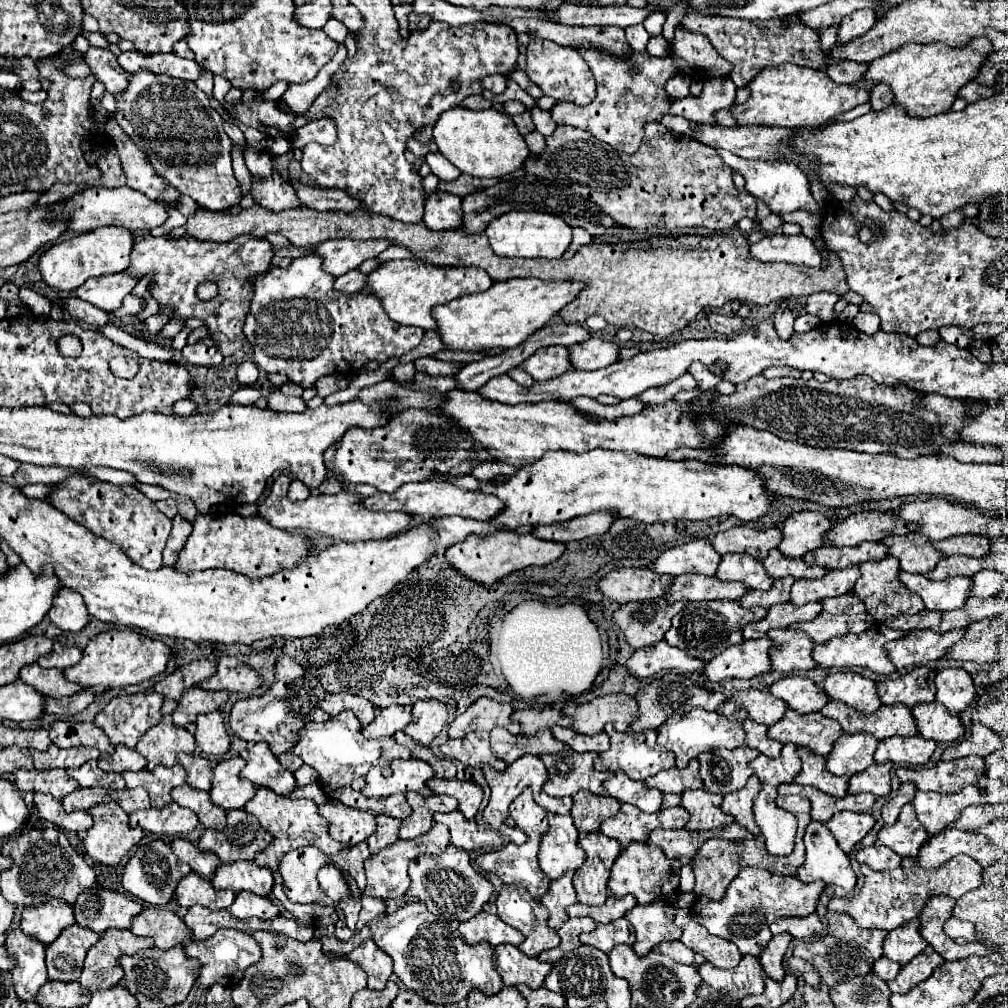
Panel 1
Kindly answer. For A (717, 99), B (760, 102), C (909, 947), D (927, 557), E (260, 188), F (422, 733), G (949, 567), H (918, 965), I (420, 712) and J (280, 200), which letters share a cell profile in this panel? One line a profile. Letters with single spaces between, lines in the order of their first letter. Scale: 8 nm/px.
A
B
C
D
E J
F I
G
H

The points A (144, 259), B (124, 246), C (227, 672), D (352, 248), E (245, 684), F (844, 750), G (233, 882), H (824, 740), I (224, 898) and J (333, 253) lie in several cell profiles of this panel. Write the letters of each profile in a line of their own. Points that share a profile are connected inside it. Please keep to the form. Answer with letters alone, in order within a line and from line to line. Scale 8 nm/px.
A
B
C E
D J
F
G
H
I

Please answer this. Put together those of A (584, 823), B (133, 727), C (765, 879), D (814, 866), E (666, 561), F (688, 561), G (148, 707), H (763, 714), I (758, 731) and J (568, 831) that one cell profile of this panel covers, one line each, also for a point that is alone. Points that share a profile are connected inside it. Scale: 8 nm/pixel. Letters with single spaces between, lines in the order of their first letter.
A
B G
C
D
E F
H
I
J

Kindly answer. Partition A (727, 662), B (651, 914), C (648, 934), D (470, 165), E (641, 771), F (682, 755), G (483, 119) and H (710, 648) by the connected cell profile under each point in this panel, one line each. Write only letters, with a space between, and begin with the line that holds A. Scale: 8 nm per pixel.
A
B C
D G
E
F
H

